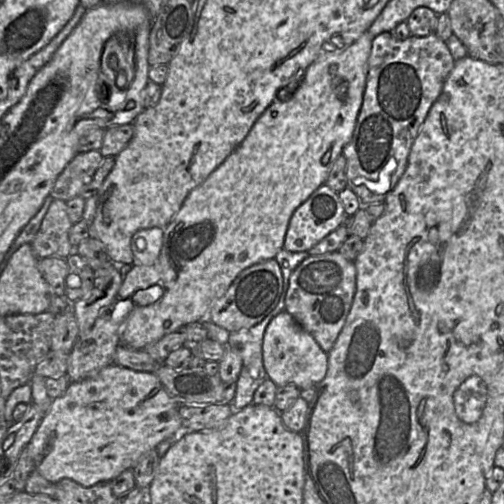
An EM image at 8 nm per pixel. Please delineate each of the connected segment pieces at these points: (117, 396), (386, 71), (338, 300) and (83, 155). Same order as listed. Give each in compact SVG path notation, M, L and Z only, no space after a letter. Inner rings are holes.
M112 363L86 379L70 382L66 391L52 400L26 448L35 469L46 480L56 483L69 478L89 487L103 480L110 481L126 468L133 468L146 451L179 431L178 406L153 372L135 371Z
M383 32L373 38L362 106L352 139L342 151L347 161L347 187L359 198L361 206L384 202L388 192L397 185L406 170L412 144L454 65L446 42L435 33L398 40L391 32Z
M340 252L309 255L290 276L285 311L309 332L319 346L328 353L339 336L356 292L356 268Z
M99 150L77 153L58 175L50 196L65 202L78 196L82 188L91 182L102 161Z

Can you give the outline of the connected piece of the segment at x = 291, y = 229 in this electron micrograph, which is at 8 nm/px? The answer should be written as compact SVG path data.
M321 185L293 213L284 241L289 252L308 252L343 224L344 206L338 193Z

